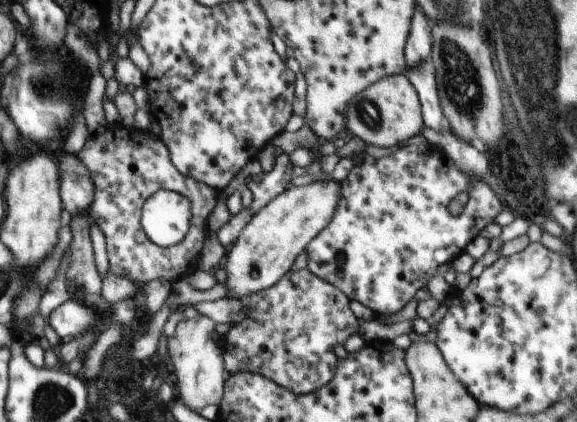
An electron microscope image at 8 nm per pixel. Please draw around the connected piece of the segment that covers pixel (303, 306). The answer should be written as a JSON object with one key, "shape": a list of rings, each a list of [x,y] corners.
{"shape":[[[307,268],[290,270],[280,278],[276,285],[250,293],[244,300],[247,313],[240,322],[229,325],[225,339],[222,358],[228,376],[236,373],[256,373],[277,383],[283,389],[294,394],[305,395],[314,393],[336,374],[337,364],[334,356],[334,346],[343,342],[344,330],[352,330],[352,335],[358,335],[358,321],[348,307],[349,298],[331,283],[318,278]]]}

